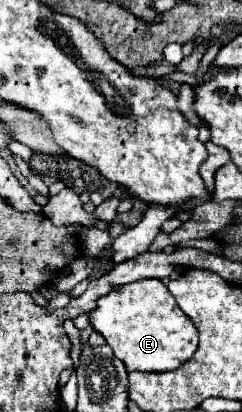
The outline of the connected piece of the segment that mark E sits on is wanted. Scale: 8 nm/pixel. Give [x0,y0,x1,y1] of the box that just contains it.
[89,279,199,371]

